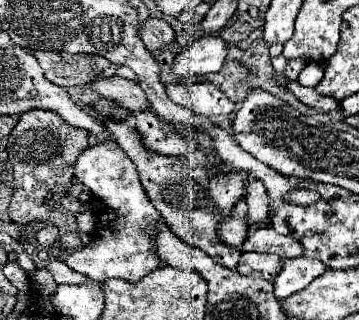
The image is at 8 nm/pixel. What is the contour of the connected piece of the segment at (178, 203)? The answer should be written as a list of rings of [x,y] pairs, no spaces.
[[[105,120],[103,124],[107,126],[107,130],[115,138],[115,142],[123,148],[123,152],[137,166],[141,184],[143,184],[147,196],[151,198],[151,202],[155,204],[157,212],[163,216],[165,224],[181,240],[189,242],[191,246],[201,248],[211,258],[217,258],[217,262],[221,262],[225,268],[235,270],[237,262],[239,262],[239,256],[241,256],[241,250],[223,246],[221,240],[215,236],[215,232],[217,232],[219,220],[229,216],[231,210],[233,210],[233,204],[245,194],[243,176],[241,174],[229,174],[229,172],[213,176],[213,172],[209,168],[209,162],[199,158],[199,154],[193,154],[193,158],[187,158],[187,156],[161,156],[161,154],[145,150],[145,146],[141,144],[139,134],[133,128],[129,128],[125,122]]]

